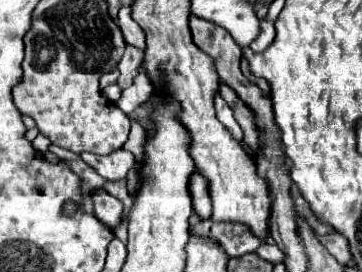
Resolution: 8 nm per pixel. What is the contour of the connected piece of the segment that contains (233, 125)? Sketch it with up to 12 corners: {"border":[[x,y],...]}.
{"border":[[216,92],[214,106],[218,120],[236,140],[242,140],[242,128],[234,120],[232,108]]}

